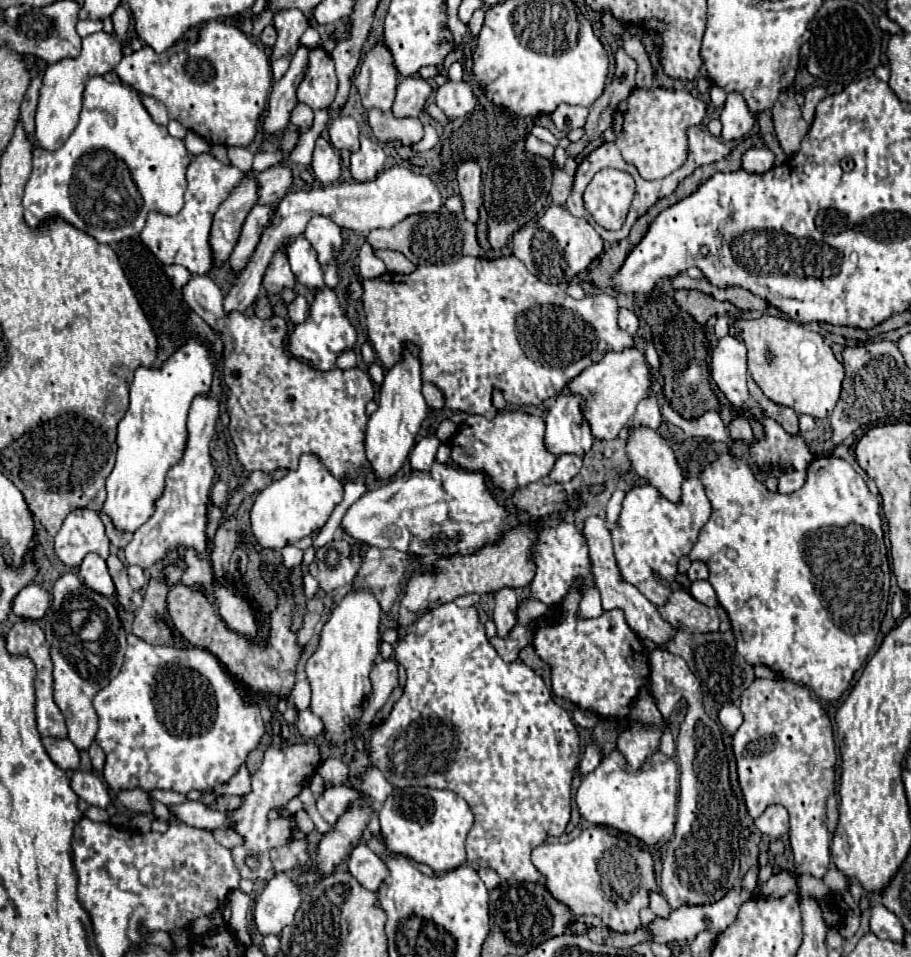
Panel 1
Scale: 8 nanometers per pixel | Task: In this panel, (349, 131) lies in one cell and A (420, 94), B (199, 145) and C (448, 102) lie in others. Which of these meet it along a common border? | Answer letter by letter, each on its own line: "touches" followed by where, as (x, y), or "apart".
A: apart
B: apart
C: apart

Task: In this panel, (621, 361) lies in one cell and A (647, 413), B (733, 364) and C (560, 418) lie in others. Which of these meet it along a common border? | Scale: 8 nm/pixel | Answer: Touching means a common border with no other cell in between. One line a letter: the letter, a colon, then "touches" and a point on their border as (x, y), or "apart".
A: touches (636, 408)
B: apart
C: touches (581, 413)

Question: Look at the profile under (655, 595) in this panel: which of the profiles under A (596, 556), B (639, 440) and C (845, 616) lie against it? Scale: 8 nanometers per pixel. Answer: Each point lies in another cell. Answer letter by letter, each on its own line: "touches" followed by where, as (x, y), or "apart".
A: touches (625, 579)
B: touches (663, 495)
C: touches (709, 515)

